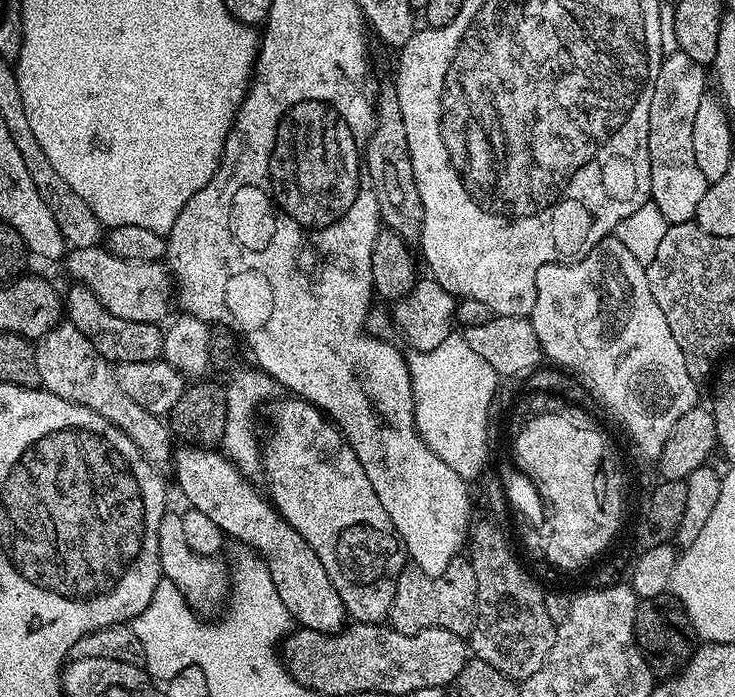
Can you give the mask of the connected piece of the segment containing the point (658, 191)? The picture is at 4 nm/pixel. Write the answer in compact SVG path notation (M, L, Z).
M684 52L667 53L661 59L658 78L654 82L654 98L650 98L650 200L658 206L658 210L662 210L662 218L666 218L669 224L695 221L698 202L702 202L702 194L706 194L709 186L702 170L698 170L698 162L694 162L694 117L698 115L698 102L702 102L706 94L704 72L705 65L694 62L694 58L686 58Z

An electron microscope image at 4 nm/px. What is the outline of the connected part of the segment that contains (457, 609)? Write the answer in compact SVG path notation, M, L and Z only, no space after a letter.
M457 558L438 577L422 574L418 566L409 563L396 579L394 602L390 613L391 627L402 634L418 634L422 630L441 628L465 638L471 637L476 621L476 586L474 570L469 561Z

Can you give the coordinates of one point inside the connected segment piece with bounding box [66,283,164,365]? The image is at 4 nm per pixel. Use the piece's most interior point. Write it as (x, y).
(119, 341)

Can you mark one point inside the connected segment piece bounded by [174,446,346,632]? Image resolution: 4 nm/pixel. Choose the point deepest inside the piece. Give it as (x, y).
(213, 485)

